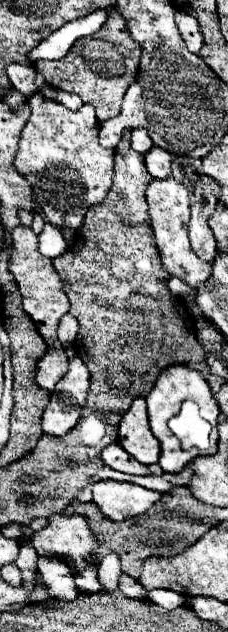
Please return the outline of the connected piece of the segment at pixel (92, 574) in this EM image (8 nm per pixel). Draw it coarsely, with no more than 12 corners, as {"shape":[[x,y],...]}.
{"shape":[[56,512],[34,532],[38,556],[76,570],[80,592],[100,590],[96,536],[82,514]]}

